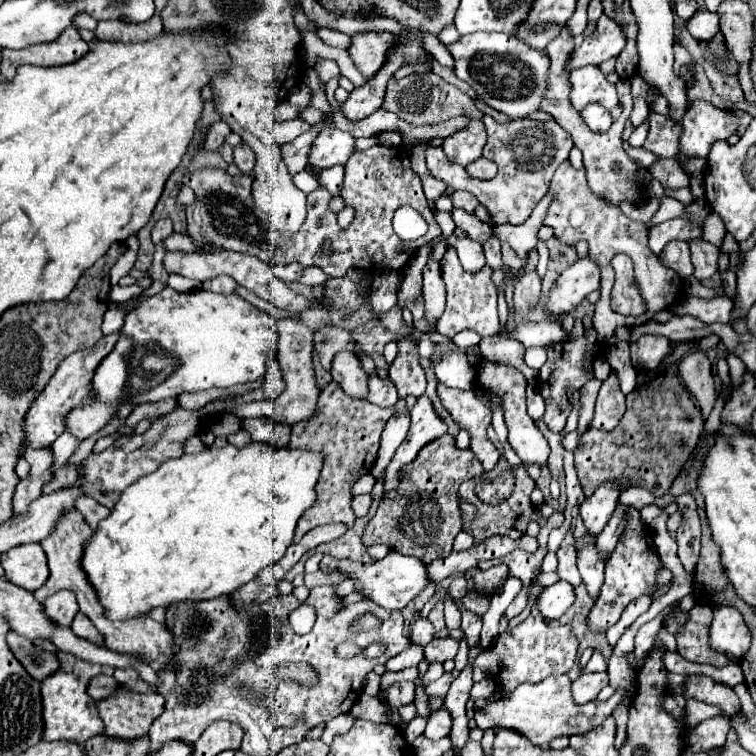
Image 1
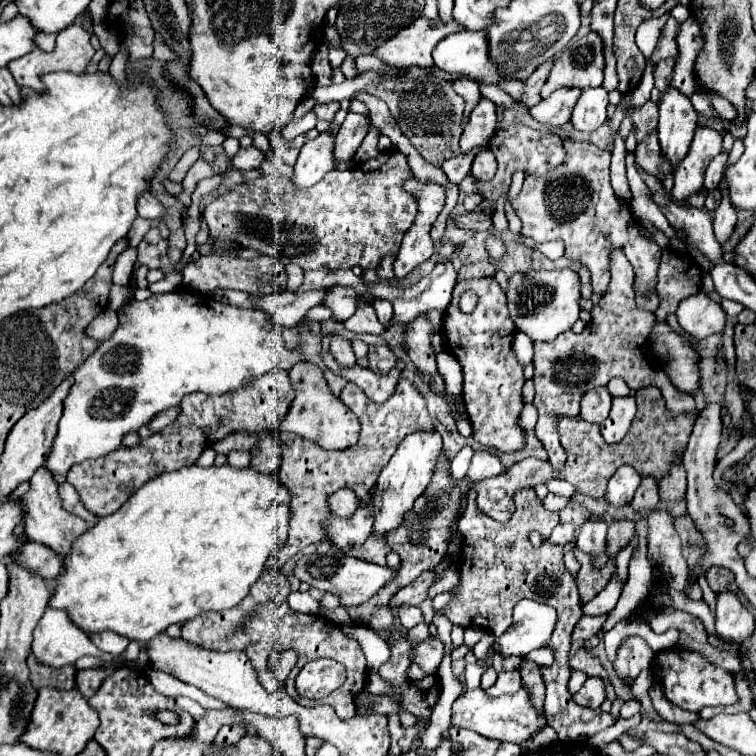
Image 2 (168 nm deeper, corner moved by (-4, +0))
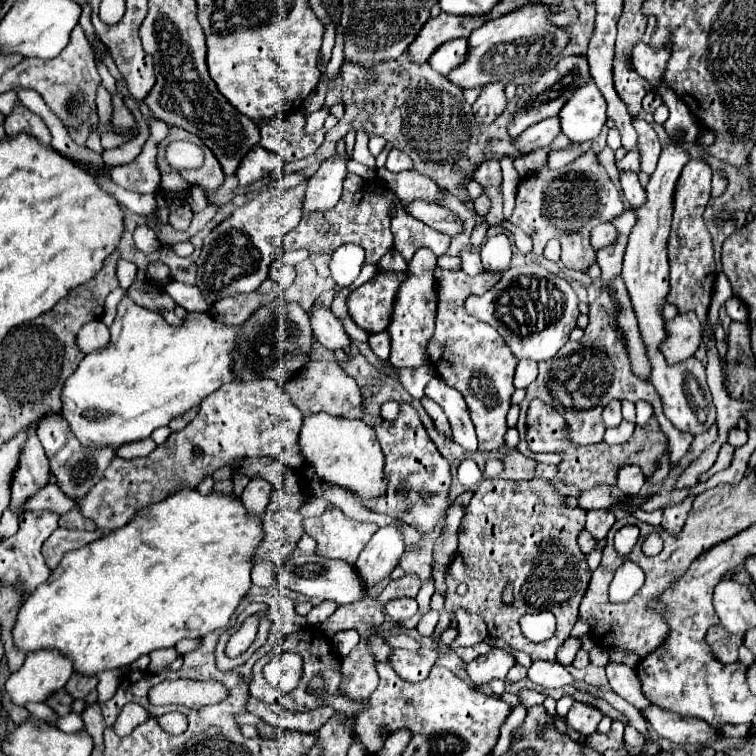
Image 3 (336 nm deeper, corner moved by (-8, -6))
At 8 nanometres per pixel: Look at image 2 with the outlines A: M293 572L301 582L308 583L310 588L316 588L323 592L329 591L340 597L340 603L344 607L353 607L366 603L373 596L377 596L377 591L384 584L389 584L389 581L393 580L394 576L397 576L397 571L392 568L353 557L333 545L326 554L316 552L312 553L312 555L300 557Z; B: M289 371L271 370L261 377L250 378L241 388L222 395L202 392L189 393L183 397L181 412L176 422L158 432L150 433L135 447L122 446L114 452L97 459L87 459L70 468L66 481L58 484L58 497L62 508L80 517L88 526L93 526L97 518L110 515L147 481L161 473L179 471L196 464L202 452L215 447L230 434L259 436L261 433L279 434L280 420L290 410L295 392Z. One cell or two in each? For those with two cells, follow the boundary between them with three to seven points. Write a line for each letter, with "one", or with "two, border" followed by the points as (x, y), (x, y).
A: one
B: two, border (65, 481), (73, 487), (83, 505), (97, 517)

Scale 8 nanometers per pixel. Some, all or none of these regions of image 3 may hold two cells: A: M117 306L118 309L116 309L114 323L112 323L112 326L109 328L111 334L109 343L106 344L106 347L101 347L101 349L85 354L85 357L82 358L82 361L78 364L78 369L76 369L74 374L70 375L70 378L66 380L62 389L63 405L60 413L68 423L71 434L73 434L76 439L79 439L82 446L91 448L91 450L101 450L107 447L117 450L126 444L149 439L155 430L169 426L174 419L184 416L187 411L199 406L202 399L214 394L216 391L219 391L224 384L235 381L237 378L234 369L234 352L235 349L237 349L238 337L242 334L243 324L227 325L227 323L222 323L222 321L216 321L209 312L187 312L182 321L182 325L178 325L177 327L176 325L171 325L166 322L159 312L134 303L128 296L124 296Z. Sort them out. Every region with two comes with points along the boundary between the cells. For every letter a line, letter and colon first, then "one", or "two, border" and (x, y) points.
A: one

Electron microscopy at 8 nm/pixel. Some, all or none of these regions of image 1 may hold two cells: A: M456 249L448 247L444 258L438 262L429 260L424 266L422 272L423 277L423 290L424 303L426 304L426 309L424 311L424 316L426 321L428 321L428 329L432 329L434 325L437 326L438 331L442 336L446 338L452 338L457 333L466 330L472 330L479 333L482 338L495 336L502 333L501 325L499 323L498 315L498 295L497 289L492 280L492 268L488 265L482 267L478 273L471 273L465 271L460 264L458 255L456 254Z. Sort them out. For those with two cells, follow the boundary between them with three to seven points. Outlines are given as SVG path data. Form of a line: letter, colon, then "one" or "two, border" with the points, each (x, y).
A: two, border (439, 263), (439, 272), (445, 287), (446, 301), (444, 310), (438, 317), (437, 327)

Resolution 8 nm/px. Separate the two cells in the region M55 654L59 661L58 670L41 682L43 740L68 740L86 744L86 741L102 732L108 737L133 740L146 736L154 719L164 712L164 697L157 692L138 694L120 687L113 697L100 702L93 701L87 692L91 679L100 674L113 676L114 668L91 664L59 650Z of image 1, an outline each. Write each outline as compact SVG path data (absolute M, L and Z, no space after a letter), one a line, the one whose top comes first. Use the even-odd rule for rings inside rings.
M56 651L59 661L58 670L52 675L45 677L41 682L41 696L43 706L43 740L68 740L78 744L86 744L105 729L96 707L96 702L89 697L87 688L92 678L100 674L113 676L114 668L91 664L77 659L70 653Z
M118 688L113 697L96 702L103 723L104 734L123 740L146 736L154 719L164 712L165 700L161 694L131 693Z

